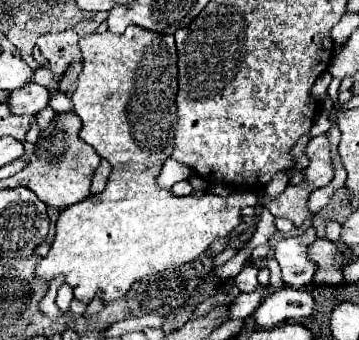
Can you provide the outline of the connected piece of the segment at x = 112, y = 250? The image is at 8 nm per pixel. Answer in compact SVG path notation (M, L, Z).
M130 25L124 35L112 35L106 31L102 35L92 33L90 37L84 37L80 41L80 51L84 67L78 75L78 87L70 97L74 111L82 119L80 139L92 145L94 151L112 165L112 173L104 193L70 205L60 213L56 221L56 239L50 253L36 265L36 277L52 281L58 275L64 275L64 283L74 289L74 299L88 305L98 295L102 295L104 303L120 299L130 291L134 281L194 261L214 239L226 237L238 227L242 207L256 205L258 201L254 193L236 191L228 197L210 193L204 193L202 197L176 197L158 185L156 177L160 175L164 161L172 155L174 131L178 125L178 65L174 35L150 33L148 29Z

